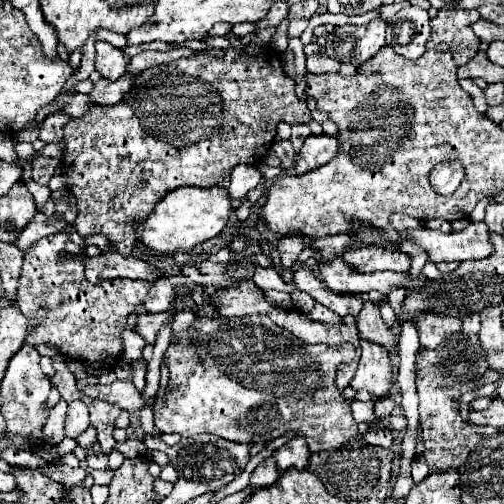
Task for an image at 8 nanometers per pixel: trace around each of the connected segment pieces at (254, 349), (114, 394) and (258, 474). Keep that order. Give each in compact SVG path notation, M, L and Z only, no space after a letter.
M261 313L217 319L197 315L197 319L183 333L171 337L165 351L163 361L169 367L169 383L163 401L155 399L153 423L161 433L179 433L181 437L213 433L227 441L253 443L259 439L273 441L287 431L297 431L297 435L307 437L313 453L341 447L357 435L357 423L351 415L351 401L341 395L333 379L337 367L352 362L355 353L351 344L342 348L307 345Z
M117 379L111 385L87 385L83 393L89 397L103 399L103 401L107 401L123 411L129 411L129 413L139 411L145 403L143 395L135 389L135 385L129 379L125 379L125 381Z
M271 457L257 465L257 469L251 475L251 485L253 487L269 487L269 485L273 485L273 481L277 477L279 477L279 469L275 465L275 459Z

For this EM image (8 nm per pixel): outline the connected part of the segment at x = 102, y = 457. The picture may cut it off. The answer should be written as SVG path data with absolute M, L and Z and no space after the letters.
M87 451L87 465L91 469L107 469L107 455L103 451L95 453L95 451Z

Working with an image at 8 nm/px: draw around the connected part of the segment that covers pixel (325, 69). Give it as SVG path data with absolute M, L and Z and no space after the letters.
M311 55L307 57L307 71L315 73L315 75L323 75L323 73L337 73L339 71L339 61L329 59L327 55Z

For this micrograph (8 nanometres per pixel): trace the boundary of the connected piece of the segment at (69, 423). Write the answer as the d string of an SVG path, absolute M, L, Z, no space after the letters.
M73 401L67 407L67 417L65 417L65 435L75 439L89 427L89 411L83 401Z

